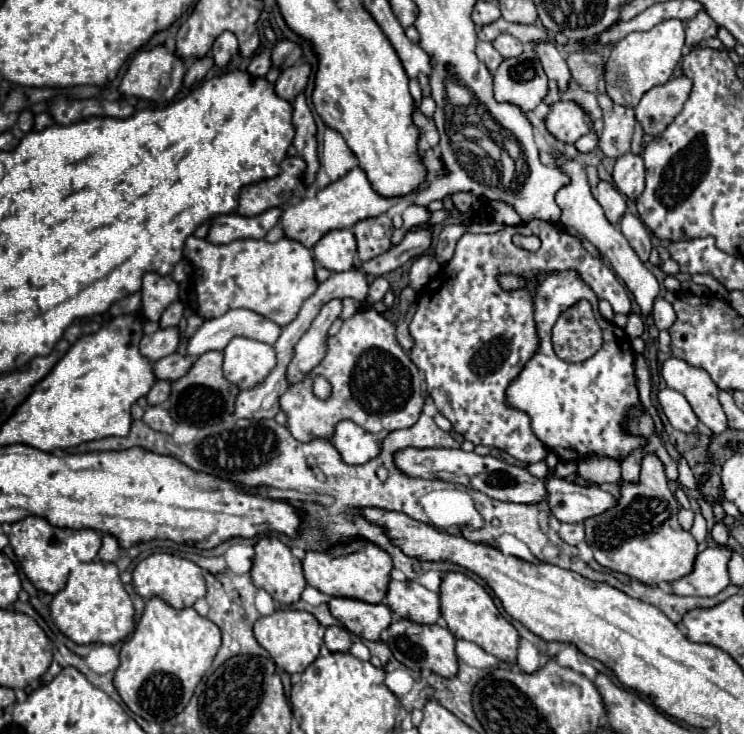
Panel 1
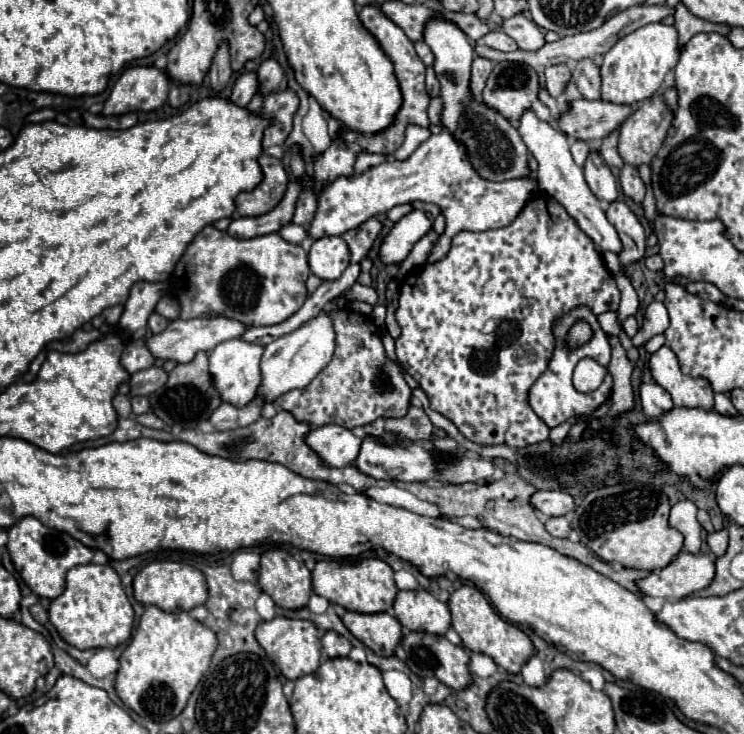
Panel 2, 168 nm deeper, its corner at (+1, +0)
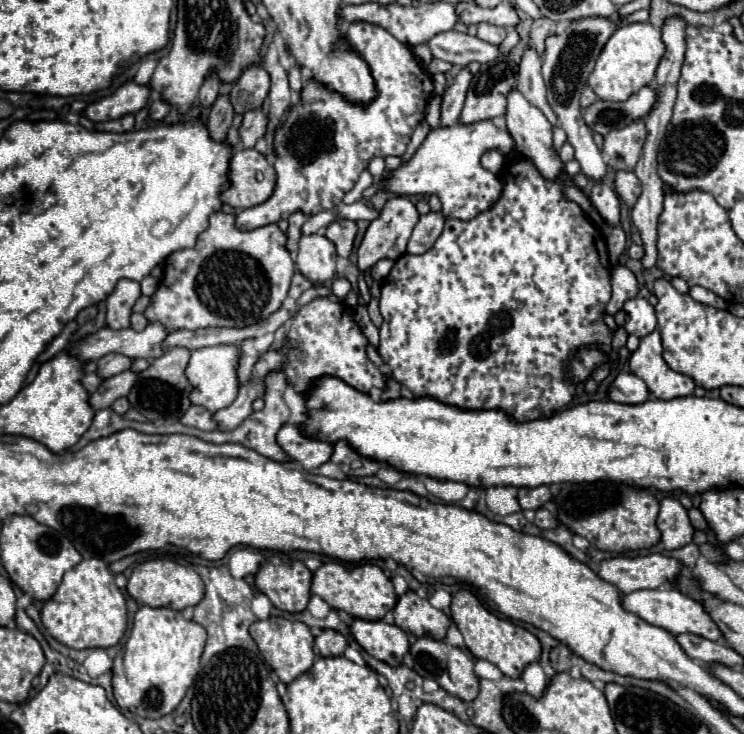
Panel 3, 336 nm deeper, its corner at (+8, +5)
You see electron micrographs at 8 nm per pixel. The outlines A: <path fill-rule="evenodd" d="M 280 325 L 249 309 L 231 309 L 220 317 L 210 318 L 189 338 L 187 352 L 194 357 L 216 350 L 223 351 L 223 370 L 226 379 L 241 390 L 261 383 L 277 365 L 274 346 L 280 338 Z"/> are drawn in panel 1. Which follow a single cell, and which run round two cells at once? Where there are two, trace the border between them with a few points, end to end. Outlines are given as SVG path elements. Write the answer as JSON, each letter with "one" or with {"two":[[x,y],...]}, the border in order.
{"A":{"two":[[272,346],[255,338],[234,336],[224,346],[223,350]]}}

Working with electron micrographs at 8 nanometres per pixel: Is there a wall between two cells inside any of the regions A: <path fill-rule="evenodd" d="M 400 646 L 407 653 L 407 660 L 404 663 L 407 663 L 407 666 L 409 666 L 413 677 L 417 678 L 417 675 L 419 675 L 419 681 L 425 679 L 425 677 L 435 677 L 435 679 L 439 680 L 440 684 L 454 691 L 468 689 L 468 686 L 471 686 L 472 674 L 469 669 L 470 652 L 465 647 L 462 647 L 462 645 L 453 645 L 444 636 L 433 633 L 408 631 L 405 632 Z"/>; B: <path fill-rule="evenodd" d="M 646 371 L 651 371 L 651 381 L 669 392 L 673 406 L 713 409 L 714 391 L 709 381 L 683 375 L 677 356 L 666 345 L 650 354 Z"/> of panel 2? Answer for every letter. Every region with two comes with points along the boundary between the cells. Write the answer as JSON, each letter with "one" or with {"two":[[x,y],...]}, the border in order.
{"A":"one","B":"one"}

